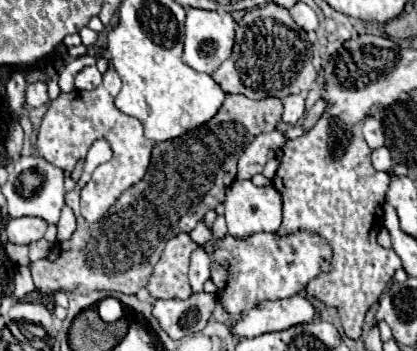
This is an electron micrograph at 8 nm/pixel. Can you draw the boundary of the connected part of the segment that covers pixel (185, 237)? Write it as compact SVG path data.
M180 233L166 243L164 253L148 279L148 291L154 299L188 299L192 295L188 283L188 259L196 247L198 245L188 233Z

